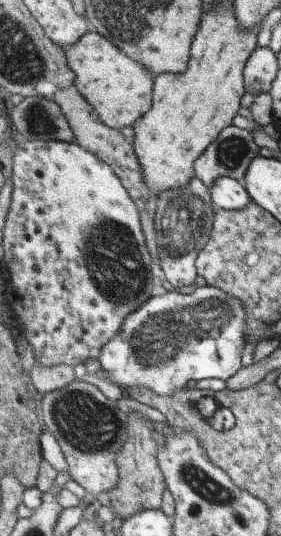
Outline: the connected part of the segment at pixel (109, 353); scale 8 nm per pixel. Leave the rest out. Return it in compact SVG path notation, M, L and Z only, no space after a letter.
M207 283L191 292L167 292L149 299L125 319L120 333L100 350L99 361L110 376L109 382L124 393L129 387L139 386L160 395L176 394L199 379L215 377L227 382L239 372L243 368L243 332L247 327L243 303L219 287Z

